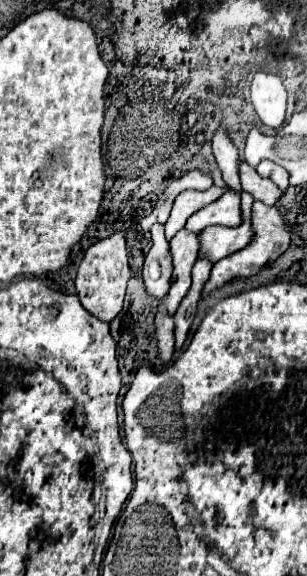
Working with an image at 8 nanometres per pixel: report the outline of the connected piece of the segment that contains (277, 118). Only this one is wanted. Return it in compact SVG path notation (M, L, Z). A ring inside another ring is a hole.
M257 72L251 82L251 102L259 120L269 128L279 128L285 120L287 92L281 78L269 72Z

